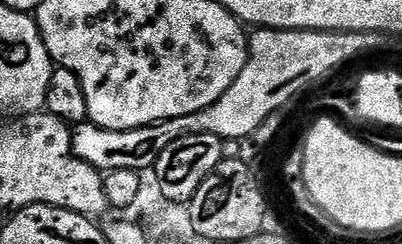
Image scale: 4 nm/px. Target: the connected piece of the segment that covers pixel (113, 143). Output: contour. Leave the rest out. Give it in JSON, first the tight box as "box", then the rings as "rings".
{"box":[72,29,379,173],"rings":[[[256,29],[251,32],[248,40],[248,64],[238,73],[234,85],[222,93],[214,105],[202,109],[198,113],[190,113],[186,117],[177,119],[167,119],[164,123],[153,123],[150,127],[139,127],[133,131],[111,131],[95,127],[90,122],[79,124],[72,131],[72,151],[82,161],[86,161],[91,167],[103,173],[113,171],[114,169],[130,169],[141,173],[147,172],[146,169],[155,168],[158,157],[174,141],[178,141],[183,135],[197,135],[206,133],[207,135],[216,135],[219,139],[236,138],[242,139],[248,134],[253,133],[270,113],[274,113],[280,107],[288,107],[293,102],[292,91],[296,88],[307,85],[312,80],[312,76],[319,79],[331,76],[331,67],[333,63],[340,62],[340,59],[348,58],[348,55],[356,54],[356,51],[364,47],[375,46],[379,39],[373,35],[347,35],[347,33],[332,33],[331,35],[313,35],[311,31],[282,31],[279,29]]]}

